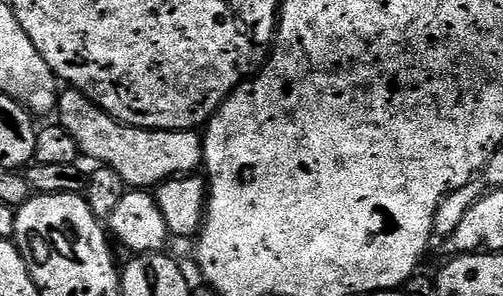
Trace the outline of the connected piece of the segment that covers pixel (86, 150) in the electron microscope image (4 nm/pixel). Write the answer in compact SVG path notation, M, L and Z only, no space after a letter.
M65 89L59 95L59 119L60 126L65 128L71 137L75 137L78 152L89 159L94 159L94 164L102 167L110 167L115 173L119 173L122 184L133 189L156 189L168 179L189 177L194 174L196 167L202 166L205 158L203 139L196 130L192 131L149 131L146 127L129 127L113 119L103 108L97 107L82 91Z

